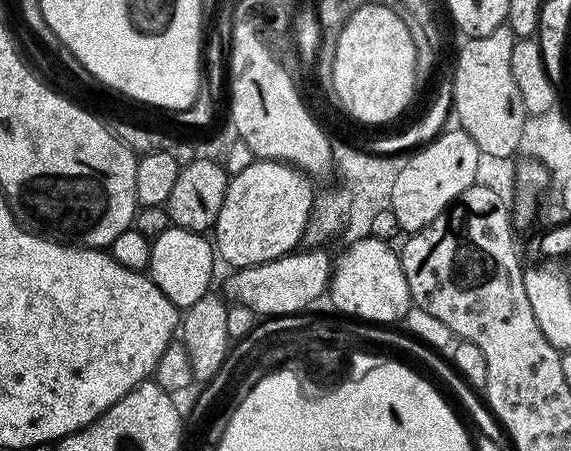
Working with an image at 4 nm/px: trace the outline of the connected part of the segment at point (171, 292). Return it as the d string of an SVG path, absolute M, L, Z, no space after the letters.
M171 226L152 240L148 275L175 306L185 310L191 304L200 302L200 298L204 298L211 291L210 279L214 276L214 260L216 261L215 245L203 233Z

